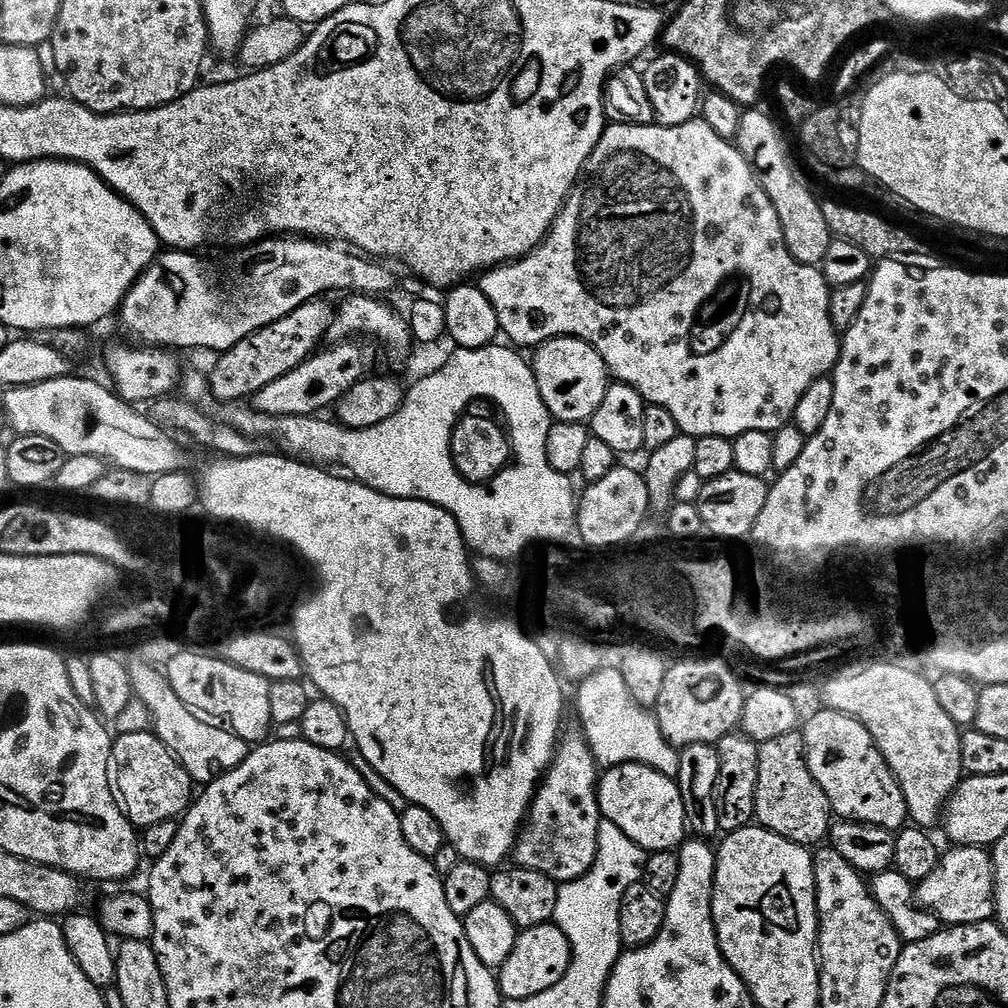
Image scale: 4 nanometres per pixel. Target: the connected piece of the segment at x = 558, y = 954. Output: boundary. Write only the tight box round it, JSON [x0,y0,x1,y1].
[498,923,571,1000]

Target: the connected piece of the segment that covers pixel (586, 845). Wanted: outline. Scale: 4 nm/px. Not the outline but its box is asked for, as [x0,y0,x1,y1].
[514,731,602,885]

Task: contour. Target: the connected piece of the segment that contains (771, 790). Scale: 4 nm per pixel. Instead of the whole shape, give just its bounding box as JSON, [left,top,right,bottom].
[754,731,834,846]

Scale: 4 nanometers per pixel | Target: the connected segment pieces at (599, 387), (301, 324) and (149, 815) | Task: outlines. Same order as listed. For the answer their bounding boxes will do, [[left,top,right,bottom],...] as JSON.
[[530,336,610,424],[208,298,335,403],[110,730,194,830]]

